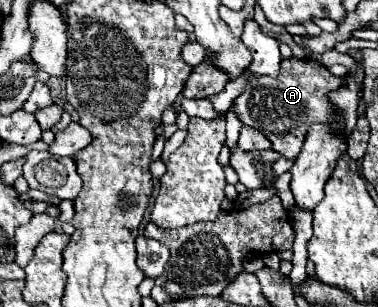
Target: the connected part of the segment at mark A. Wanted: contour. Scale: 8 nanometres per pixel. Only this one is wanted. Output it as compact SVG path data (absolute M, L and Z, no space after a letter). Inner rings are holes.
M289 58L281 62L281 72L275 78L247 76L247 86L233 100L231 110L245 126L263 132L281 156L297 158L309 126L313 122L327 122L331 118L325 94L339 84L343 84L343 78L333 76L315 58Z

